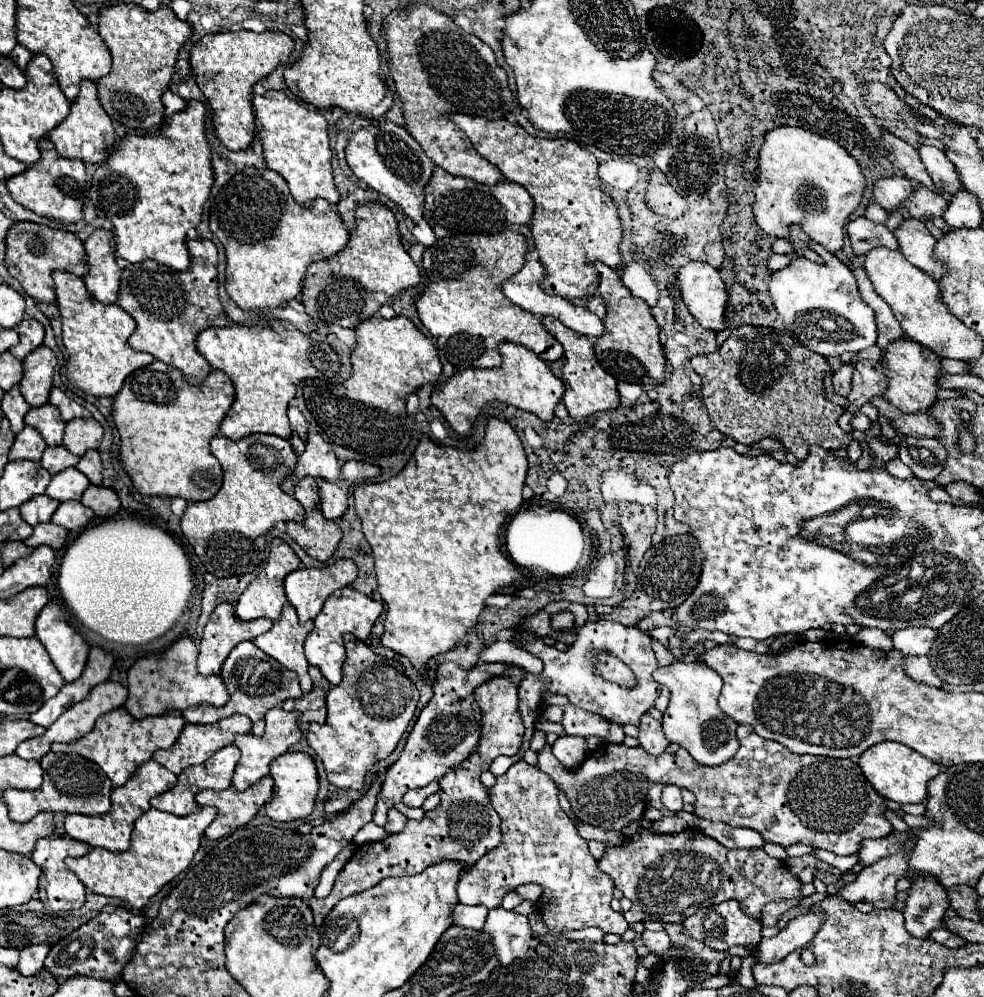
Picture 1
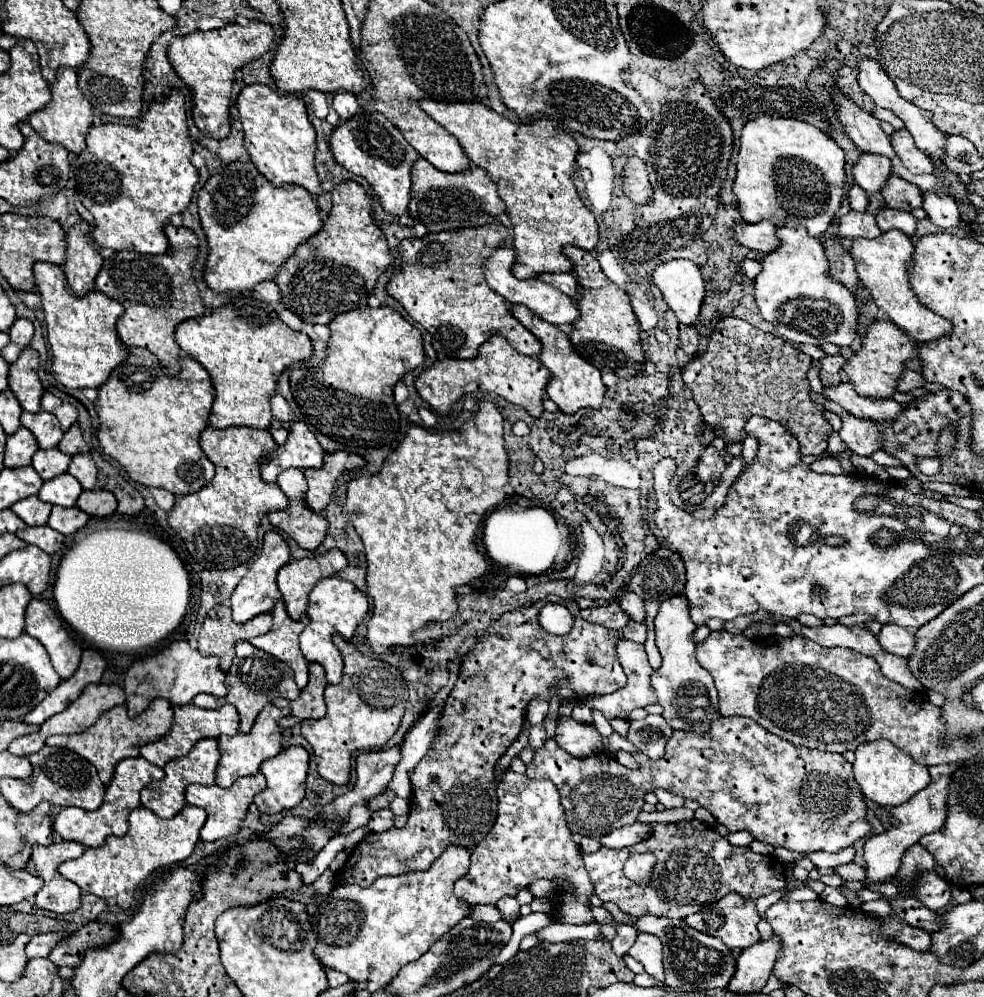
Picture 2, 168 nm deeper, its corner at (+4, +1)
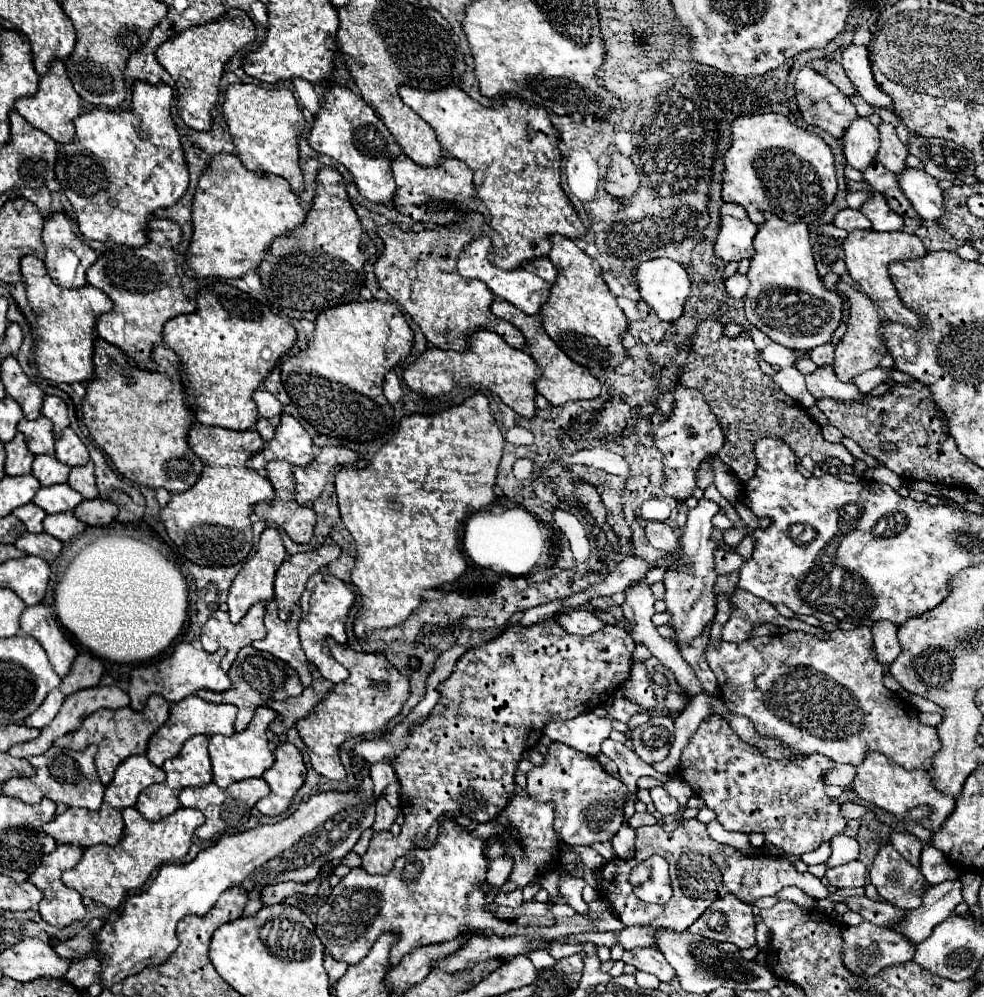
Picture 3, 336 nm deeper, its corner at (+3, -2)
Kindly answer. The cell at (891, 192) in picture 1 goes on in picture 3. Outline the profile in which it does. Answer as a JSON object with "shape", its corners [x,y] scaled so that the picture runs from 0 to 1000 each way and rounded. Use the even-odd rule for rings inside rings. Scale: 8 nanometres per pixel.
{"shape":[[[870,117],[864,123],[864,129],[860,129],[860,137],[854,141],[860,161],[872,172],[878,172],[890,159],[894,137],[882,117]]]}

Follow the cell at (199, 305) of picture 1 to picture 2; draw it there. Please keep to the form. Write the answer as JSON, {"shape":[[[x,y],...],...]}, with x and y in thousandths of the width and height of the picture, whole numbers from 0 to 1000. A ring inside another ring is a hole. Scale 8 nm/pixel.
{"shape":[[[168,227],[168,235],[172,239],[174,251],[168,257],[147,257],[147,255],[139,255],[139,253],[119,253],[113,261],[107,261],[103,273],[99,275],[99,287],[101,291],[119,301],[125,309],[127,315],[123,317],[123,321],[119,323],[119,335],[121,339],[131,347],[131,349],[149,349],[151,353],[155,353],[162,363],[172,371],[174,377],[180,377],[184,373],[184,349],[178,343],[178,329],[180,325],[184,325],[186,321],[198,319],[198,317],[206,317],[210,311],[206,307],[202,289],[198,285],[196,279],[196,263],[202,255],[202,239],[198,237],[196,231],[192,229],[178,229],[178,227]]]}

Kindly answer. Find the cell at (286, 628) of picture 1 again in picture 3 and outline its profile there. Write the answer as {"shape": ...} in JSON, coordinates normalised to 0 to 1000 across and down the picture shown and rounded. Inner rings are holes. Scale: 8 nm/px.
{"shape":[[[272,603],[270,605],[270,617],[268,617],[268,627],[270,627],[272,637],[266,643],[258,643],[256,647],[260,651],[270,653],[270,655],[291,663],[293,667],[297,667],[303,673],[305,685],[309,689],[313,689],[315,683],[317,683],[317,677],[315,677],[311,657],[309,657],[309,653],[305,649],[303,631],[301,631],[307,613],[305,613],[305,609],[299,609],[297,619],[293,623],[287,623],[280,613],[283,613],[280,605]]]}

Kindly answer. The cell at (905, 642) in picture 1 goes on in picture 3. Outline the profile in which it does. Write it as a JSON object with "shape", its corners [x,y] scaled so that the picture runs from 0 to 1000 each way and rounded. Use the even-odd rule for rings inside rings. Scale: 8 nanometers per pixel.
{"shape":[[[904,623],[886,625],[888,653],[890,653],[890,661],[896,667],[904,667],[915,657],[915,645],[913,645],[911,633],[913,633],[913,629]]]}

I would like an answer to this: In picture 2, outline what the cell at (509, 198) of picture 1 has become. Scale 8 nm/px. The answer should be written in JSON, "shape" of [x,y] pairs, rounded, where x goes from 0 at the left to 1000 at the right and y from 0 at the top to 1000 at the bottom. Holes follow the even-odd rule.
{"shape":[[[426,158],[420,166],[420,189],[418,189],[418,219],[434,227],[436,233],[466,231],[479,227],[499,225],[507,215],[513,215],[513,203],[505,195],[505,185],[493,175],[491,169],[479,169],[475,173],[454,175],[438,166],[432,158]]]}

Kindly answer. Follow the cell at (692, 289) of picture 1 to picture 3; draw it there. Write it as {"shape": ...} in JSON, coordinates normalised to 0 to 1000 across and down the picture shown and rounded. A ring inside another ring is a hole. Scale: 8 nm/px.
{"shape":[[[677,258],[654,262],[646,268],[646,284],[652,302],[673,322],[687,322],[701,294],[701,278],[697,270]]]}

